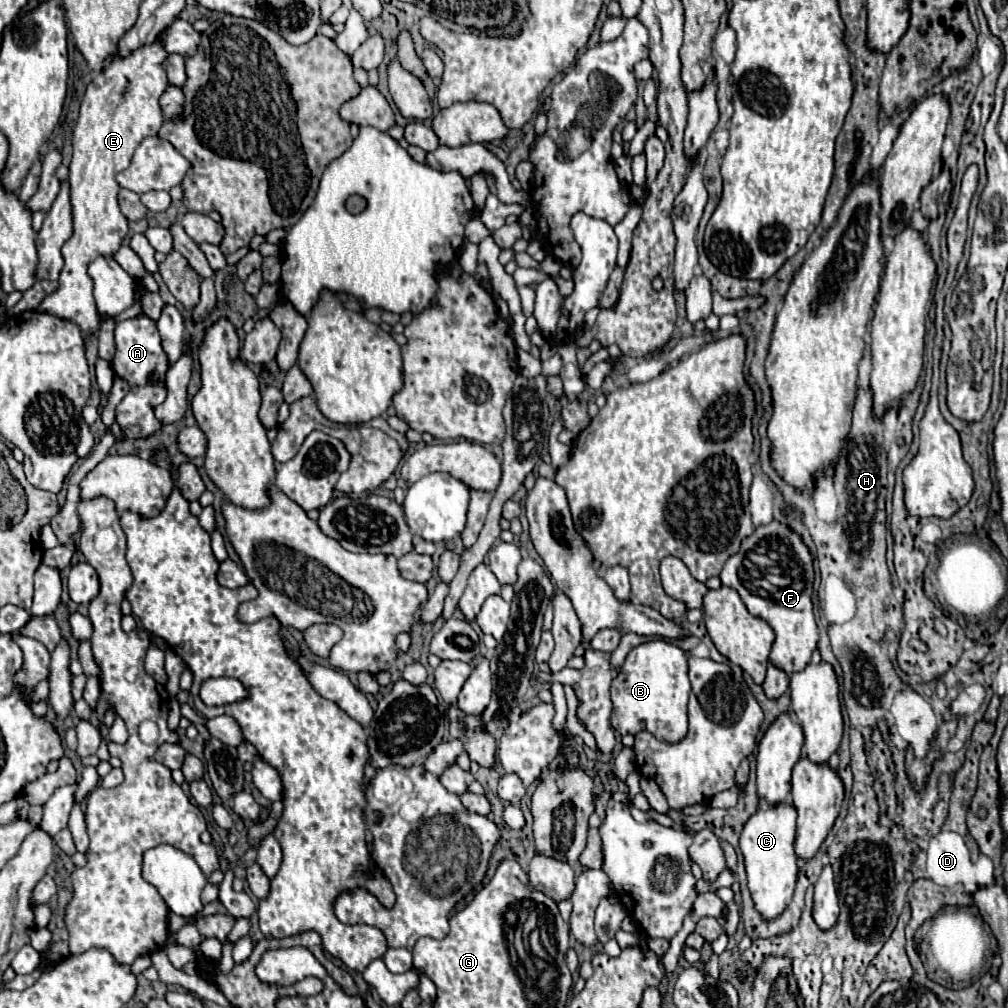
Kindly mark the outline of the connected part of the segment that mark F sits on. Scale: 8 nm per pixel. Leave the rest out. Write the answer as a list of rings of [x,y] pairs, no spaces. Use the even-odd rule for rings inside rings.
[[[779,520],[757,526],[755,532],[741,542],[741,550],[725,562],[719,578],[723,586],[731,586],[739,592],[753,616],[767,620],[767,624],[773,628],[777,638],[771,648],[773,664],[783,668],[787,674],[803,670],[803,666],[811,662],[817,648],[819,628],[811,602],[815,580],[813,556],[801,542],[799,534]],[[779,536],[791,540],[791,546],[779,546]]]

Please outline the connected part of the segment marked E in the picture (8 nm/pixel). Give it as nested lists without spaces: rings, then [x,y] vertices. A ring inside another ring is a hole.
[[[157,38],[149,46],[141,46],[125,58],[113,58],[109,66],[93,78],[81,102],[79,120],[73,132],[73,158],[69,166],[73,236],[63,244],[63,270],[59,288],[47,296],[37,310],[61,316],[77,324],[83,332],[93,332],[99,324],[99,314],[93,300],[93,280],[87,274],[87,264],[103,254],[115,254],[127,234],[127,218],[117,204],[119,184],[115,176],[131,164],[135,146],[145,136],[157,136],[163,116],[159,98],[167,90],[165,60],[167,50]]]

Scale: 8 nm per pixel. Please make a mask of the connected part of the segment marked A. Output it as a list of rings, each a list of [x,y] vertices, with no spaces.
[[[145,314],[139,316],[139,318],[131,318],[131,320],[125,320],[125,322],[115,322],[115,344],[117,344],[117,354],[113,358],[113,372],[121,378],[125,378],[131,386],[145,386],[147,384],[147,376],[149,372],[157,370],[159,376],[161,376],[161,382],[163,384],[163,376],[167,372],[167,356],[161,348],[161,338],[159,338],[159,332],[157,332],[157,326],[151,318],[147,318]]]

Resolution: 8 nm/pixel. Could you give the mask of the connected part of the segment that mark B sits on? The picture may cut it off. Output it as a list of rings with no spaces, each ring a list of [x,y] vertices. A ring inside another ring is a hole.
[[[653,640],[633,648],[611,682],[611,726],[621,734],[651,732],[657,740],[679,742],[687,734],[687,700],[691,694],[687,678],[687,656],[681,648]]]

